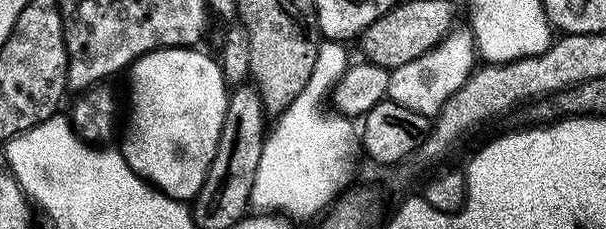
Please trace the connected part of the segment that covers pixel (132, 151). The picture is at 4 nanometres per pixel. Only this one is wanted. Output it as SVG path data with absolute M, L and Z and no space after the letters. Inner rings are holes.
M195 47L191 48L156 48L153 52L148 52L145 56L139 56L133 64L127 69L128 76L128 104L132 109L128 112L128 129L124 132L124 145L122 151L130 170L134 170L143 180L148 181L153 188L159 188L170 198L191 202L195 200L198 190L202 190L202 182L206 182L206 174L212 165L212 159L218 146L218 138L222 130L222 122L226 114L228 105L228 94L230 88L224 81L223 70L215 59L212 60L204 52L196 52Z

